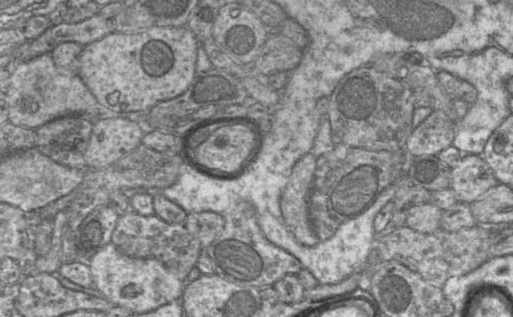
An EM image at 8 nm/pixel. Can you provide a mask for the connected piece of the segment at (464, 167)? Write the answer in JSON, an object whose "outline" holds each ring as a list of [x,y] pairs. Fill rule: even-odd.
{"outline":[[[463,154],[451,170],[449,188],[459,203],[470,204],[497,184],[492,169],[480,155]]]}

